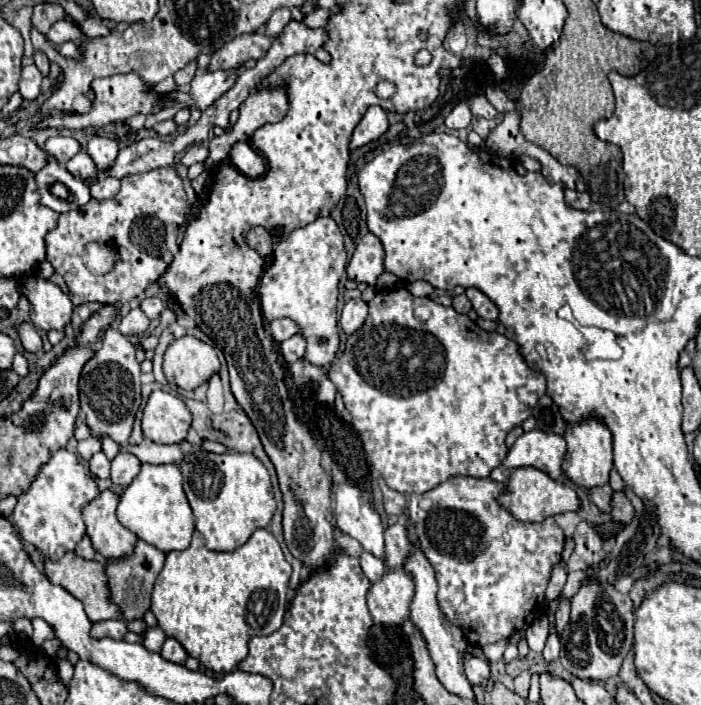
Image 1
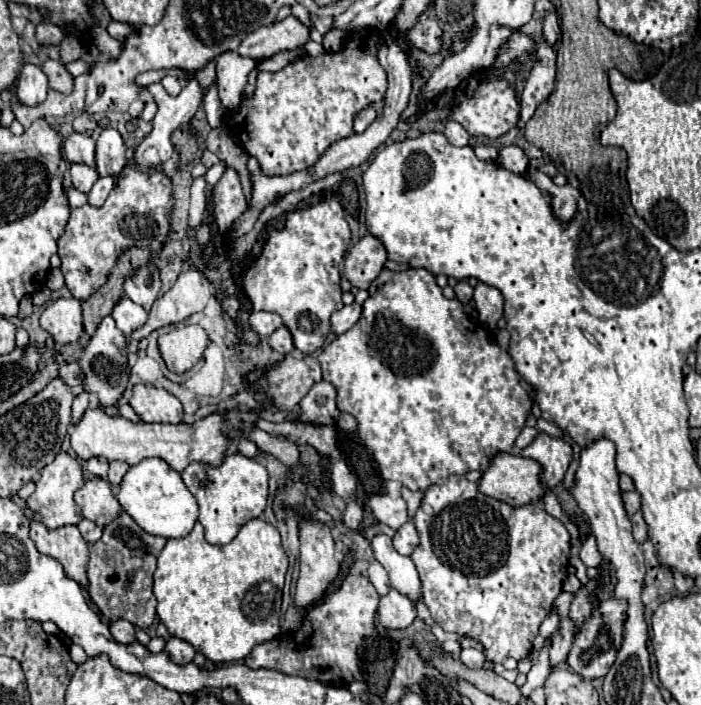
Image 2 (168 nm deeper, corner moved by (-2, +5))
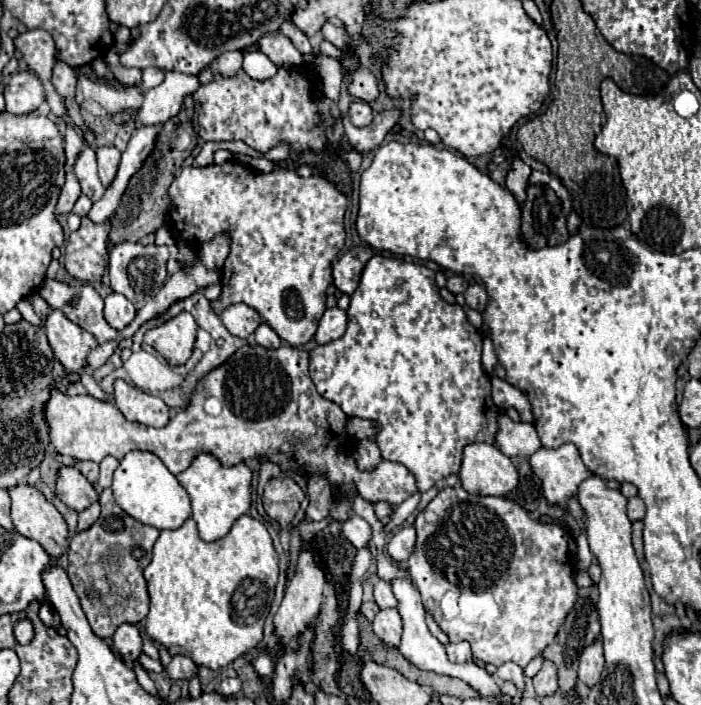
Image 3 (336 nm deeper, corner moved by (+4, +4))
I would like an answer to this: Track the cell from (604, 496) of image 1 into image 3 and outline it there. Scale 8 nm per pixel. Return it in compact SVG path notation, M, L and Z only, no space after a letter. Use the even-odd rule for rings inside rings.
M638 496L628 498L628 518L630 518L632 522L634 522L634 520L642 520L642 518L644 518L644 512L646 512L644 502L642 502Z

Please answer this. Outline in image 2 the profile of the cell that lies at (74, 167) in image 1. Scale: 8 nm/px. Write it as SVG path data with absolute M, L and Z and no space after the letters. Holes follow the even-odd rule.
M72 163L70 165L70 175L72 175L72 185L82 193L88 193L98 179L96 169L92 169L84 163Z

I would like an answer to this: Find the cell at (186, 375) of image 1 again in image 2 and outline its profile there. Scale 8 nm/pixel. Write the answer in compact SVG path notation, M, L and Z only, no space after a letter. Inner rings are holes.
M186 325L182 329L174 329L158 339L158 349L162 359L166 361L172 373L190 371L196 361L202 359L204 349L208 347L208 335L198 325Z

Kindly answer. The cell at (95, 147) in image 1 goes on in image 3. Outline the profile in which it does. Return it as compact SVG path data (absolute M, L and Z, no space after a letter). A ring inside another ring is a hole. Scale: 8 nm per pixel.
M98 146L96 158L98 158L100 180L104 186L108 186L114 180L118 164L120 164L120 150L116 146Z

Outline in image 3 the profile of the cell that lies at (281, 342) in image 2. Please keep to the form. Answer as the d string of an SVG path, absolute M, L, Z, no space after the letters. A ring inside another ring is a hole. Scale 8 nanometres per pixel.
M260 324L260 328L254 332L254 340L264 348L278 348L282 344L278 334L268 324Z

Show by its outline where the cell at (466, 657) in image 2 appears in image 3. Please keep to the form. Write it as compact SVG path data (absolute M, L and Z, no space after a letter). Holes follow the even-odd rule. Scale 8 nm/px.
M468 642L448 644L448 646L446 646L446 652L448 652L448 658L450 658L450 662L464 664L464 662L472 662L472 660L474 660L474 656L472 656L472 650L470 650L470 644L468 644Z

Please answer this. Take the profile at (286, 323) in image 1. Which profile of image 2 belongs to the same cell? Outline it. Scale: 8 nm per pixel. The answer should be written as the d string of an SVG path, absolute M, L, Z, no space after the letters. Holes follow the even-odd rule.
M252 311L248 317L248 327L260 337L268 337L272 331L282 327L282 319L276 313L268 311Z

